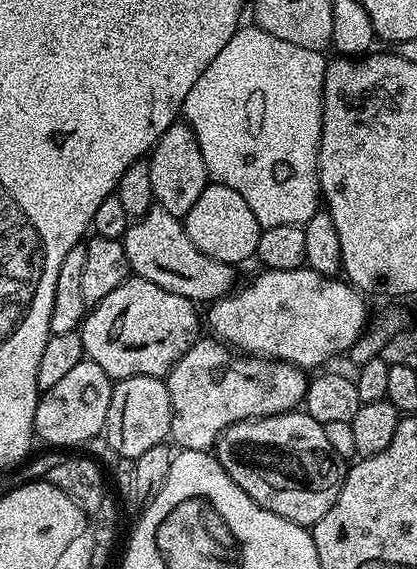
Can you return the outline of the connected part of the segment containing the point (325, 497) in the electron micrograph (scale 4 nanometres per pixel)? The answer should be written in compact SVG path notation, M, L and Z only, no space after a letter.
M301 409L232 424L218 438L216 457L257 506L307 528L313 528L336 504L347 471L324 437L322 423Z

